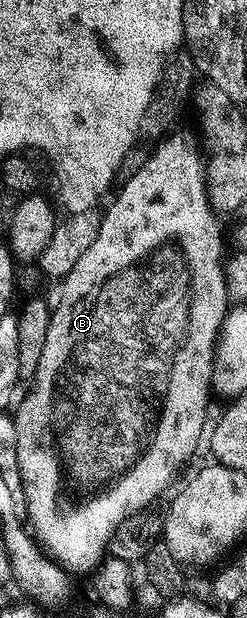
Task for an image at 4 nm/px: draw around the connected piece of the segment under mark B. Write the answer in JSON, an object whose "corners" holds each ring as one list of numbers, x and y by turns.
{"corners":[[169,137,159,140,150,150,149,161,125,178,127,181,122,185,122,194,102,213,102,226,92,247,80,255,76,267,72,267,70,274,61,282,62,294,58,297,58,306,55,304,50,314,48,339,44,339,44,351,29,386,30,394,23,399,22,406,21,401,17,406,18,458,24,486,24,509,30,512,29,528,41,548,69,572,71,569,74,573,86,573,89,569,97,570,103,564,115,531,126,519,157,502,154,500,173,483,178,469,184,468,186,460,197,451,198,440,201,437,203,440,207,428,206,408,212,398,214,355,228,312,222,229,218,226,219,218,208,196,206,161,198,150,199,142,189,141,186,137]]}

